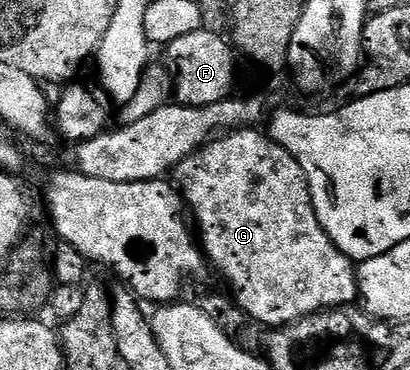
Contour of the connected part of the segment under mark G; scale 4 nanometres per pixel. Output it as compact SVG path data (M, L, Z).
M249 126L221 135L174 169L175 183L198 229L198 243L207 263L211 267L213 264L228 279L236 307L246 313L249 321L264 324L260 326L281 328L283 324L293 324L316 312L325 312L327 308L355 305L358 300L357 265L338 250L318 222L302 166L298 166L286 149L275 144L271 136L256 130Z

